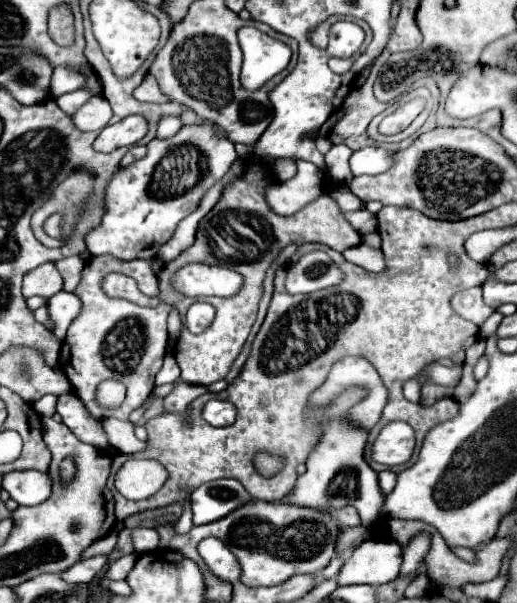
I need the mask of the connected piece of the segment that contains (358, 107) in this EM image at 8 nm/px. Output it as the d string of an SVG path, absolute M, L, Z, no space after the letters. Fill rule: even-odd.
M351 91L351 95L345 99L345 105L347 105L345 117L329 133L329 137L339 139L331 141L343 143L353 151L373 145L373 141L367 135L367 125L377 113L385 109L385 105L373 97L373 91Z

